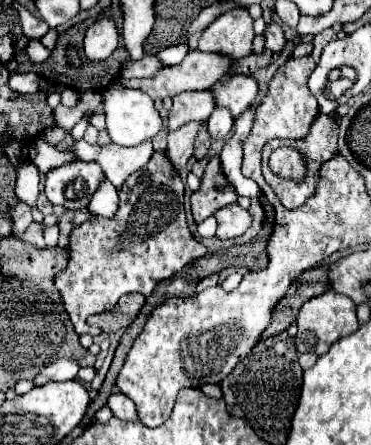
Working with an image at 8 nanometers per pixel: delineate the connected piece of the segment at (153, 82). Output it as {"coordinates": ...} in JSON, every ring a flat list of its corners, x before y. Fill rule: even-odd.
{"coordinates":[[194,49,184,57,184,61,180,65,164,67,158,75,154,75,150,79,120,79,120,83,130,89,140,89,140,91,148,93,152,99,158,99,158,97,166,99,166,97,174,97,182,91,210,89,214,83,218,83,230,71,232,63,234,63,234,59,228,59,228,55,216,55,216,53,206,53,206,51]]}

